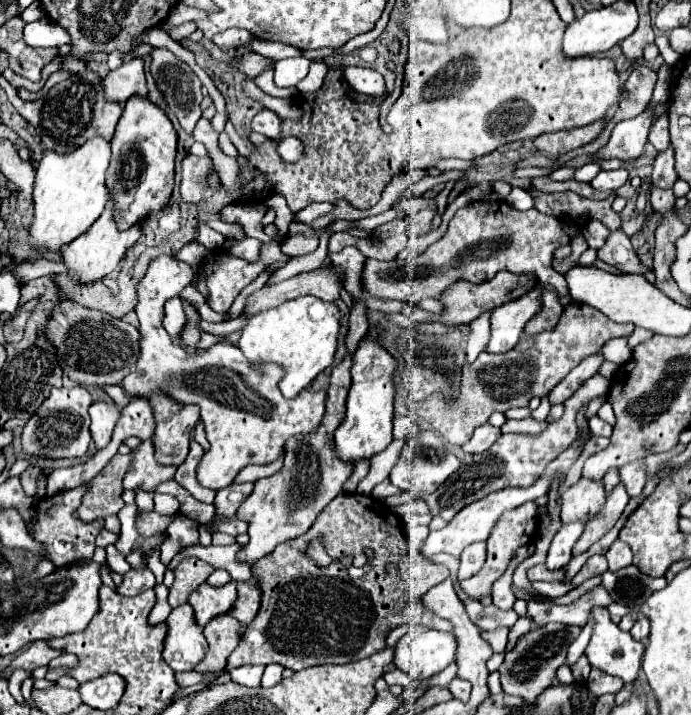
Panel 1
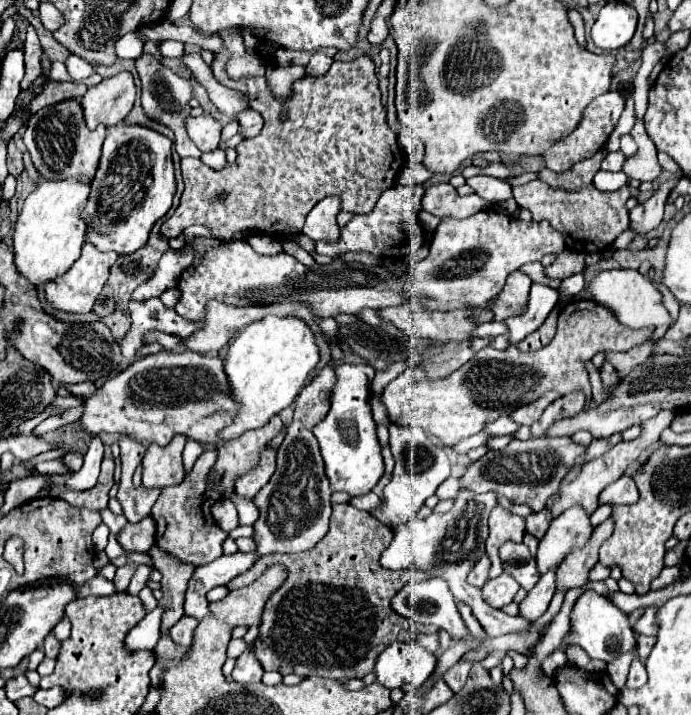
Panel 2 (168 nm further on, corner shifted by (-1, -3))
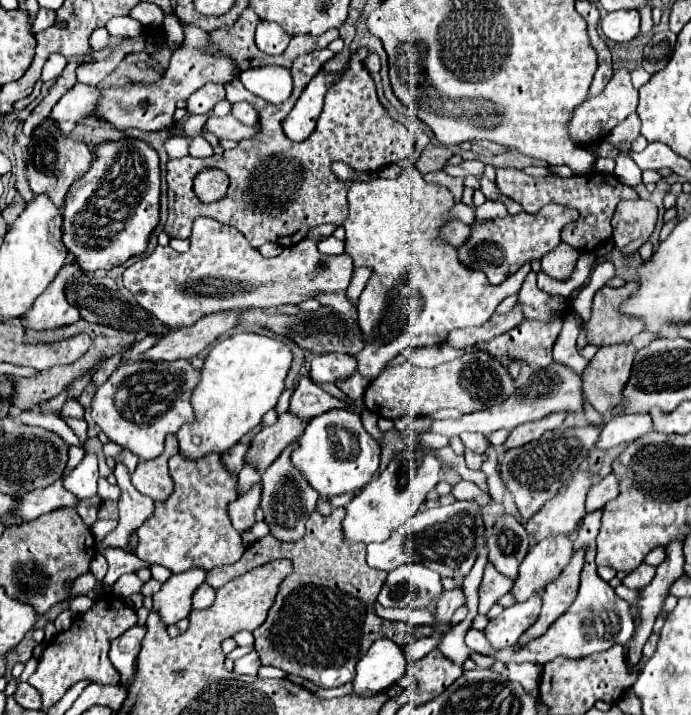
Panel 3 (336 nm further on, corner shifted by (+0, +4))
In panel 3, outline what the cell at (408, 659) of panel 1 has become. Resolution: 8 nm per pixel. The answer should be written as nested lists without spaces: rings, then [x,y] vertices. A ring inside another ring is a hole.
[[[378,639],[356,665],[354,693],[374,695],[398,683],[410,669],[404,647],[390,639]]]

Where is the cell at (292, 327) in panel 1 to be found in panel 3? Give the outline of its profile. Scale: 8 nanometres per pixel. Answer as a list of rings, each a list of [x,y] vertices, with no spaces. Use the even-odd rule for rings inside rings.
[[[242,331],[218,341],[204,361],[202,379],[192,395],[196,421],[186,423],[176,433],[180,453],[190,459],[198,459],[212,451],[218,451],[220,455],[226,453],[242,435],[254,429],[270,409],[276,407],[292,359],[290,343],[262,333]]]

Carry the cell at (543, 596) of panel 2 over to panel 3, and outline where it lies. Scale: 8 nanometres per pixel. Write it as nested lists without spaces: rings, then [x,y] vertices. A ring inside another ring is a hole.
[[[540,591],[534,593],[524,603],[514,603],[512,607],[506,607],[484,629],[492,647],[502,649],[502,647],[514,645],[520,639],[520,635],[538,619],[540,607],[542,607],[542,593]]]

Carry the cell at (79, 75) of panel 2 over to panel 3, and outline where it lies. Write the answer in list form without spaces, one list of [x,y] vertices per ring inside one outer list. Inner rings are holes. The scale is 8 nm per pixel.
[[[52,53],[48,57],[44,69],[42,69],[40,79],[42,81],[52,81],[52,79],[56,79],[64,71],[64,67],[66,67],[66,57],[64,55],[58,55],[58,53]]]

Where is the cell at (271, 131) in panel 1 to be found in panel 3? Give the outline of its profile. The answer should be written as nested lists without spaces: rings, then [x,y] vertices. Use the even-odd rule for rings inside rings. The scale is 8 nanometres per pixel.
[[[234,103],[232,105],[232,115],[242,123],[242,125],[256,125],[258,123],[258,113],[250,103]]]

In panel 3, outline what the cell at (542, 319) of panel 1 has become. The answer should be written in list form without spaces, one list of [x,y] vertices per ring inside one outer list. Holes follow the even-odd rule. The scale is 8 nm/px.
[[[562,319],[552,321],[524,321],[512,331],[490,339],[488,343],[478,343],[478,349],[486,349],[498,359],[506,355],[508,359],[520,359],[534,369],[548,367],[552,363],[552,345],[562,329]]]

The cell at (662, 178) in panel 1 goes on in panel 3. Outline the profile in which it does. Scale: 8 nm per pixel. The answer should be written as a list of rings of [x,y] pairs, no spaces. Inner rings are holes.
[[[644,199],[636,201],[620,201],[616,207],[616,213],[612,217],[612,239],[616,247],[630,255],[640,249],[642,243],[648,241],[648,237],[654,231],[658,219],[658,207],[654,203],[648,203]]]

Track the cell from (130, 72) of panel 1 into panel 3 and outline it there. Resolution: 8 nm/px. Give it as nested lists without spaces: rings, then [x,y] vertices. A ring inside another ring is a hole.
[[[76,83],[52,109],[50,117],[58,123],[60,131],[70,135],[78,123],[94,113],[96,103],[100,101],[100,89],[84,83]]]

